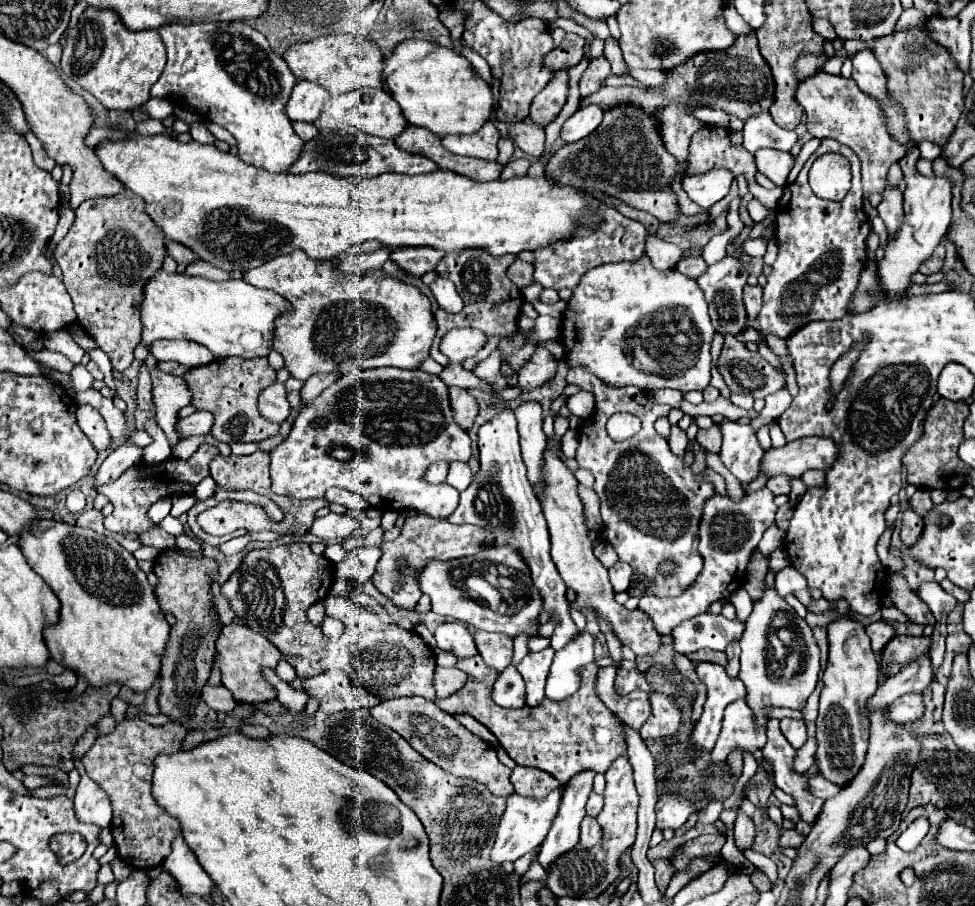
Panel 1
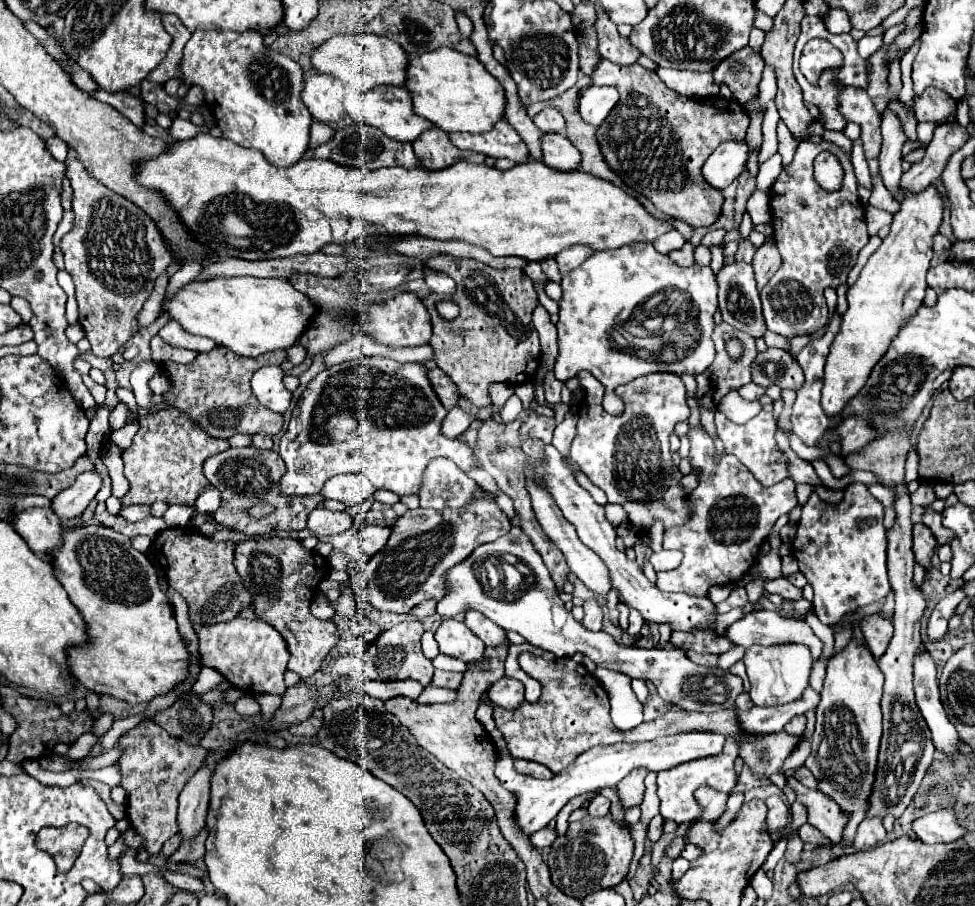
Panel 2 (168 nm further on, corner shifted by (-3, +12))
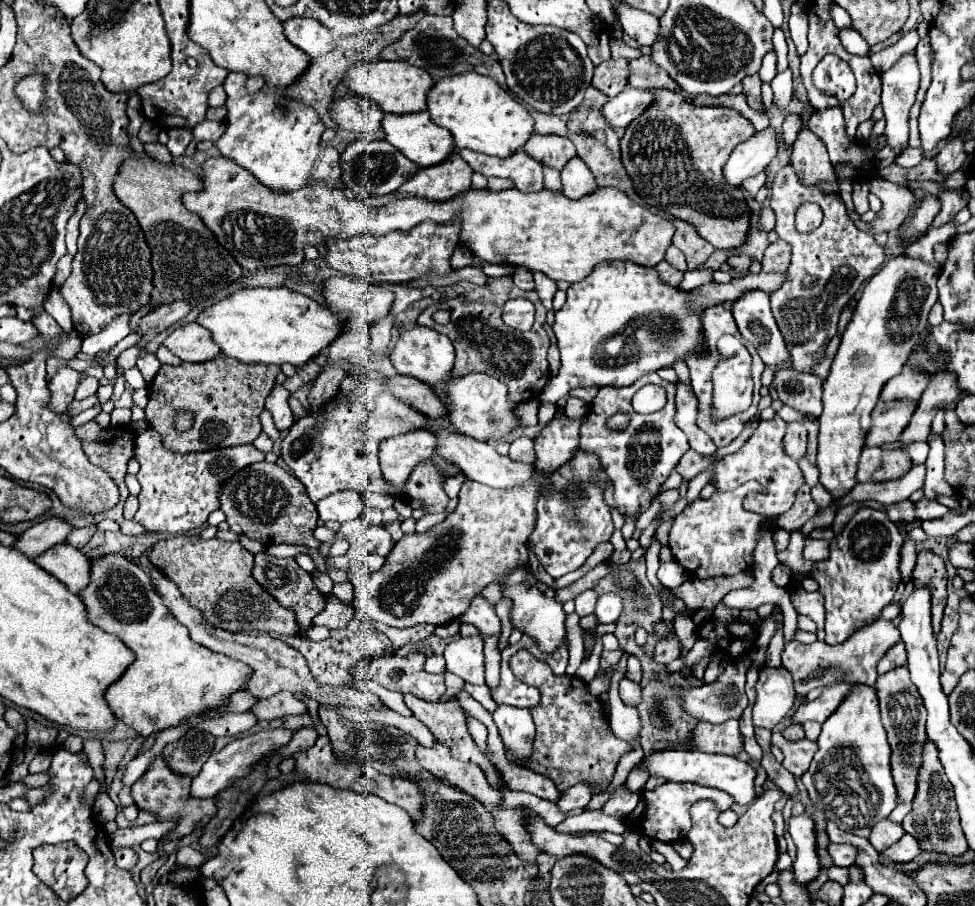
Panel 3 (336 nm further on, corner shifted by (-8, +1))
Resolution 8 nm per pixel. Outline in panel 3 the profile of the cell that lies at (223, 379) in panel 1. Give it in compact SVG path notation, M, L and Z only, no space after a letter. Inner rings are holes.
M227 355L207 363L181 363L179 367L161 365L159 373L147 387L147 421L151 429L161 435L163 447L173 453L195 453L253 443L253 439L261 433L259 413L263 411L265 397L275 385L277 373L281 373L277 365L241 363ZM183 409L193 411L195 423L189 431L179 433L173 429L171 421L175 419L175 413Z

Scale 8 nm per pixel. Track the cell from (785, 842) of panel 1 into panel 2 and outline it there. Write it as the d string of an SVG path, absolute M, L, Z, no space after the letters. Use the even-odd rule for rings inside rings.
M806 822L806 824L802 824L802 826L798 828L798 836L800 836L800 840L802 840L802 842L812 842L812 844L828 842L828 844L830 844L830 840L828 840L826 836L822 836L818 830L814 830L814 826L810 826L808 822Z

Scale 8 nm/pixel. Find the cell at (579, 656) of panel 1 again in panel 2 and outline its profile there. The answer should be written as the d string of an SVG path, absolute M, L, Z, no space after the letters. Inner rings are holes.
M592 598L584 602L584 618L582 618L582 626L588 630L598 632L602 628L602 606Z

